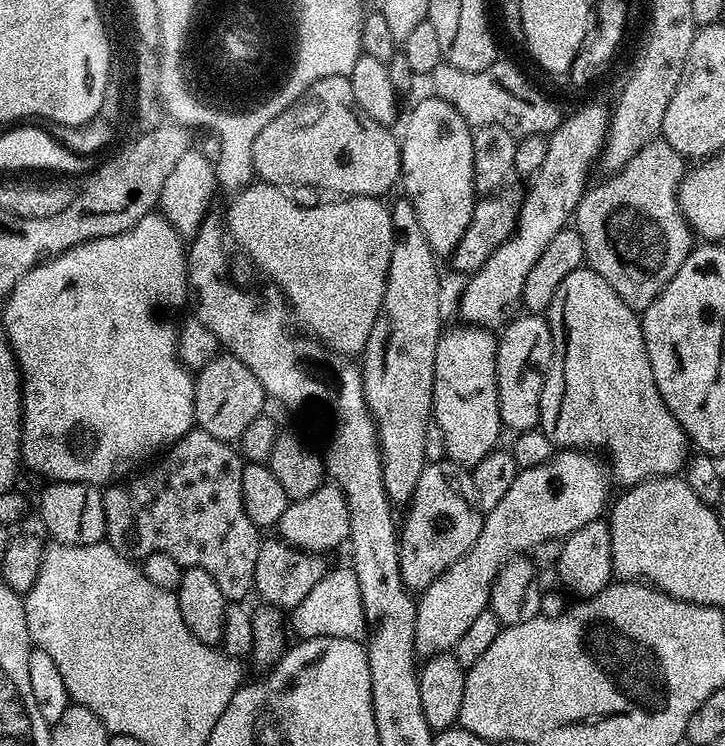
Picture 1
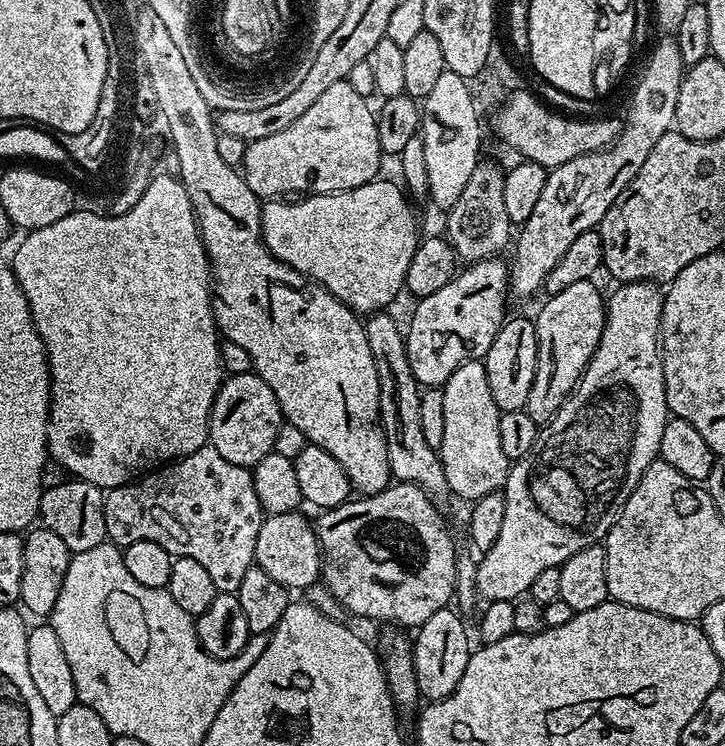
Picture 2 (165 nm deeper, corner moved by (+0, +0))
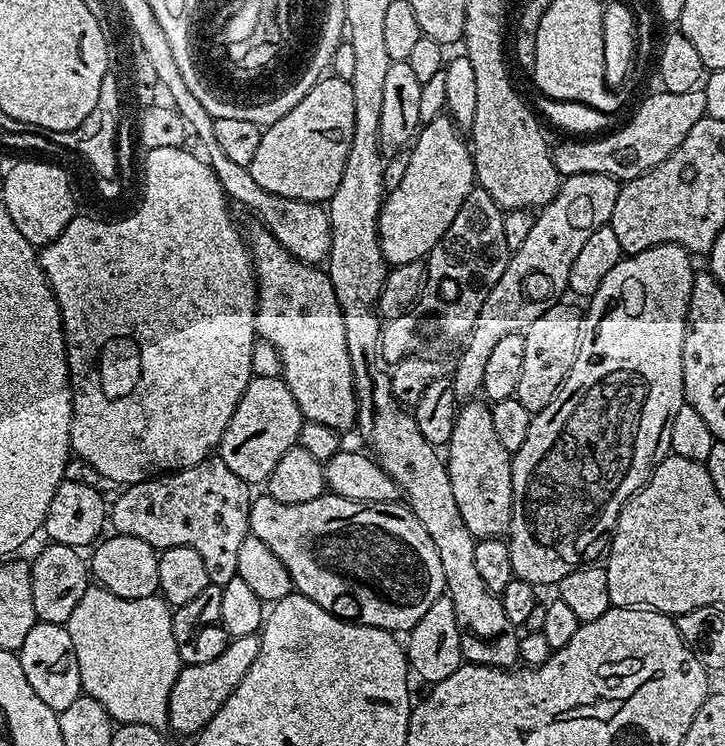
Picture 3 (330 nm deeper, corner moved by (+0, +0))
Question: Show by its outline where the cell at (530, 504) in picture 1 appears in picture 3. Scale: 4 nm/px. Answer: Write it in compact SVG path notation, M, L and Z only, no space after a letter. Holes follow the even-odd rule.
M659 244L650 250L642 250L633 256L625 255L602 278L602 286L587 301L588 312L583 313L580 341L578 342L578 358L574 358L574 366L570 366L570 374L562 382L558 394L540 412L535 413L530 422L530 430L526 433L526 442L515 452L512 458L512 517L506 533L510 550L510 566L513 577L525 580L537 586L543 584L559 585L570 570L589 563L588 548L592 548L600 539L607 537L616 527L620 511L625 502L647 482L653 470L670 455L670 425L674 422L674 414L684 403L684 383L682 382L682 346L684 332L688 328L688 303L692 289L693 257L682 246L677 244Z

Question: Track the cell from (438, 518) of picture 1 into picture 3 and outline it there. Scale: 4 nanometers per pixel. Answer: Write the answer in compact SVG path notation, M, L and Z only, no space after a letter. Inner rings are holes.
M260 494L250 506L248 530L251 536L266 542L266 546L278 554L282 566L286 566L290 574L295 591L310 598L310 602L318 602L322 610L340 620L404 634L446 592L442 561L438 559L434 541L404 502L362 502L325 494L310 502L283 504L267 494Z

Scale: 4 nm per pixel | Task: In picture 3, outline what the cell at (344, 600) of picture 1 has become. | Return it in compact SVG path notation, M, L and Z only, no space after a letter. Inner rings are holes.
M89 590L84 596L81 618L68 621L66 627L70 642L74 642L74 654L78 654L78 674L83 695L102 702L116 724L142 722L142 726L163 729L168 723L168 699L170 690L182 667L178 654L178 642L174 642L172 625L173 609L163 596L146 598L118 598L103 590Z

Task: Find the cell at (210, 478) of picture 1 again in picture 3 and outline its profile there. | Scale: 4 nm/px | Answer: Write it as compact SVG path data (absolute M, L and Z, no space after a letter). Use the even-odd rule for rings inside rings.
M209 458L201 464L182 468L179 472L169 472L154 476L151 480L129 484L121 492L124 493L110 504L110 528L113 533L142 538L142 542L150 542L150 546L157 550L190 546L190 550L196 551L202 557L211 583L222 586L237 576L238 549L250 535L248 519L254 496L253 493L248 493L251 492L249 484L238 478L238 474L234 474L234 470L226 466L226 462L219 458Z

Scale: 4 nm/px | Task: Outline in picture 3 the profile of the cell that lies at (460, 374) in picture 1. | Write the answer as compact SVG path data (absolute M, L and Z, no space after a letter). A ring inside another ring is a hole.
M473 398L459 405L454 422L454 434L450 434L446 451L448 451L446 463L450 474L450 486L454 486L454 499L458 502L462 522L466 522L466 530L470 530L470 534L477 540L503 537L507 533L512 517L513 453L508 452L506 446L502 446L502 441L494 430L492 409L483 399Z

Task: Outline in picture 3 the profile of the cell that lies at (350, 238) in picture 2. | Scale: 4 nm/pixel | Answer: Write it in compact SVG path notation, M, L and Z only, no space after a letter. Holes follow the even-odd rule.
M444 114L436 116L419 129L406 156L406 174L402 182L398 182L398 186L385 195L380 208L378 234L382 254L389 265L424 260L438 238L450 230L450 222L454 222L458 206L462 206L466 194L470 194L477 183L472 149L469 141L460 136L463 136L461 129Z

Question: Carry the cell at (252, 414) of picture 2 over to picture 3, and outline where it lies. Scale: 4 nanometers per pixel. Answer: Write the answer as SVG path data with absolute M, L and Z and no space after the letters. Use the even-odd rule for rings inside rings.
M253 376L246 386L238 406L234 410L234 418L230 418L230 426L226 426L226 434L222 434L222 442L218 449L218 458L238 474L249 486L263 485L268 476L278 466L278 461L286 450L297 447L300 438L300 428L304 425L303 414L298 410L298 402L294 402L294 394L290 394L290 386L280 377L258 378Z

